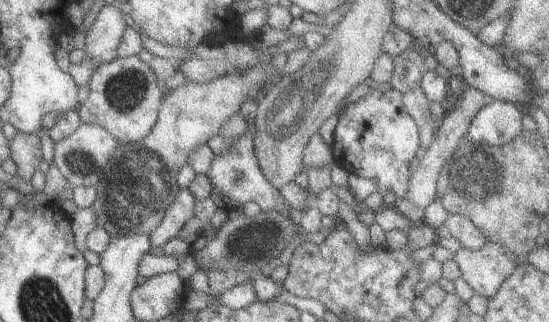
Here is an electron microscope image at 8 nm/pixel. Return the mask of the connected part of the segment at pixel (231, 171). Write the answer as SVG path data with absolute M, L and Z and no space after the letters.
M256 97L246 98L240 105L237 113L240 113L246 121L248 128L243 136L235 136L232 144L227 151L214 154L205 175L212 185L213 192L221 193L225 200L231 205L241 206L246 201L253 201L261 210L277 210L287 217L292 216L296 220L296 214L293 213L281 199L279 190L274 188L260 172L257 166L256 155L254 154L254 145L252 137L254 135L254 118L256 117Z

